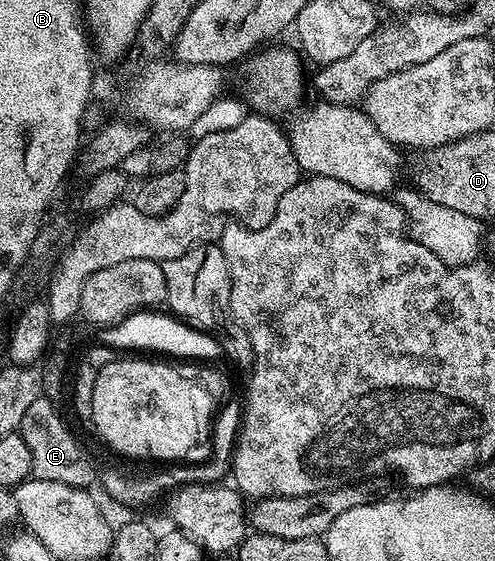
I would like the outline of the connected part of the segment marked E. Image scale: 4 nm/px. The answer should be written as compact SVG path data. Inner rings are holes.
M43 395L28 407L22 420L20 430L24 443L28 443L28 451L32 451L32 474L39 481L52 483L68 483L77 489L86 489L95 484L96 468L90 462L88 454L82 450L82 445L70 434L68 426L62 422L58 409L49 396Z

